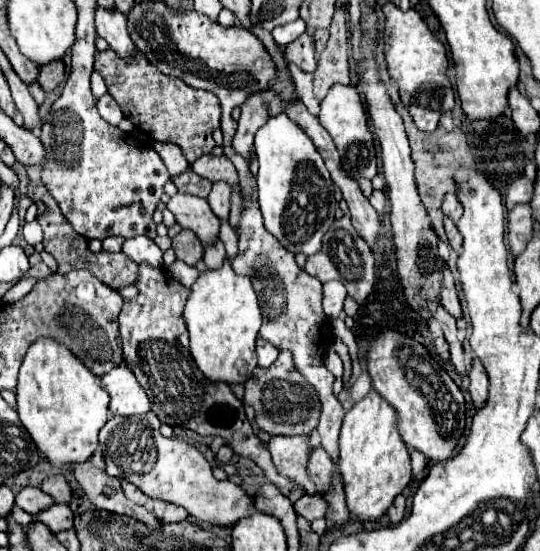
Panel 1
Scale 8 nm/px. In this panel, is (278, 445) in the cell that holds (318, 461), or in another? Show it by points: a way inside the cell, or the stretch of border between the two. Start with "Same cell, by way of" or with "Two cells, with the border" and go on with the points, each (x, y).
Two cells, with the border (314, 448), (308, 459), (307, 470), (309, 478), (314, 482), (315, 488), (317, 489), (317, 493)

